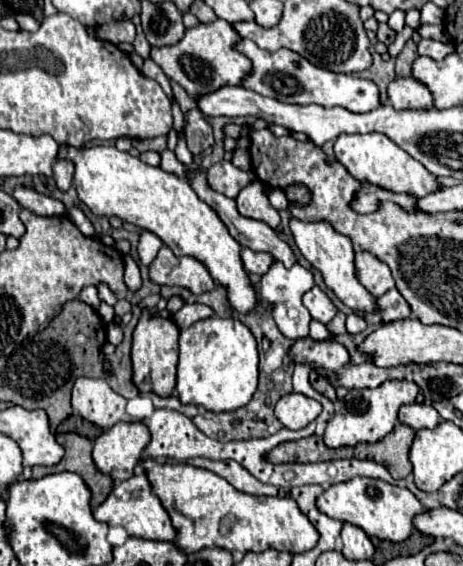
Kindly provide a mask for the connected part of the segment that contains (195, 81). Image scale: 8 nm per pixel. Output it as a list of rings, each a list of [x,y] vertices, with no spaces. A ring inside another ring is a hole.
[[[215,20],[209,24],[197,24],[195,28],[185,30],[185,36],[171,46],[153,46],[151,58],[163,68],[163,72],[179,82],[191,98],[197,98],[197,94],[207,94],[223,84],[237,86],[241,84],[241,78],[245,76],[245,70],[249,70],[249,58],[245,58],[241,52],[233,50],[233,42],[237,42],[239,34],[233,30],[233,26],[225,20]]]

